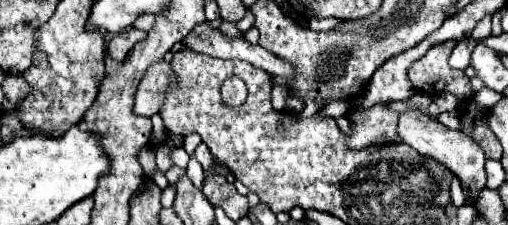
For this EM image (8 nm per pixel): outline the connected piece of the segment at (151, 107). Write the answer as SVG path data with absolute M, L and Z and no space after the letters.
M167 63L151 65L137 87L133 113L143 115L143 117L151 117L151 115L159 113L169 85L175 85L169 65Z

